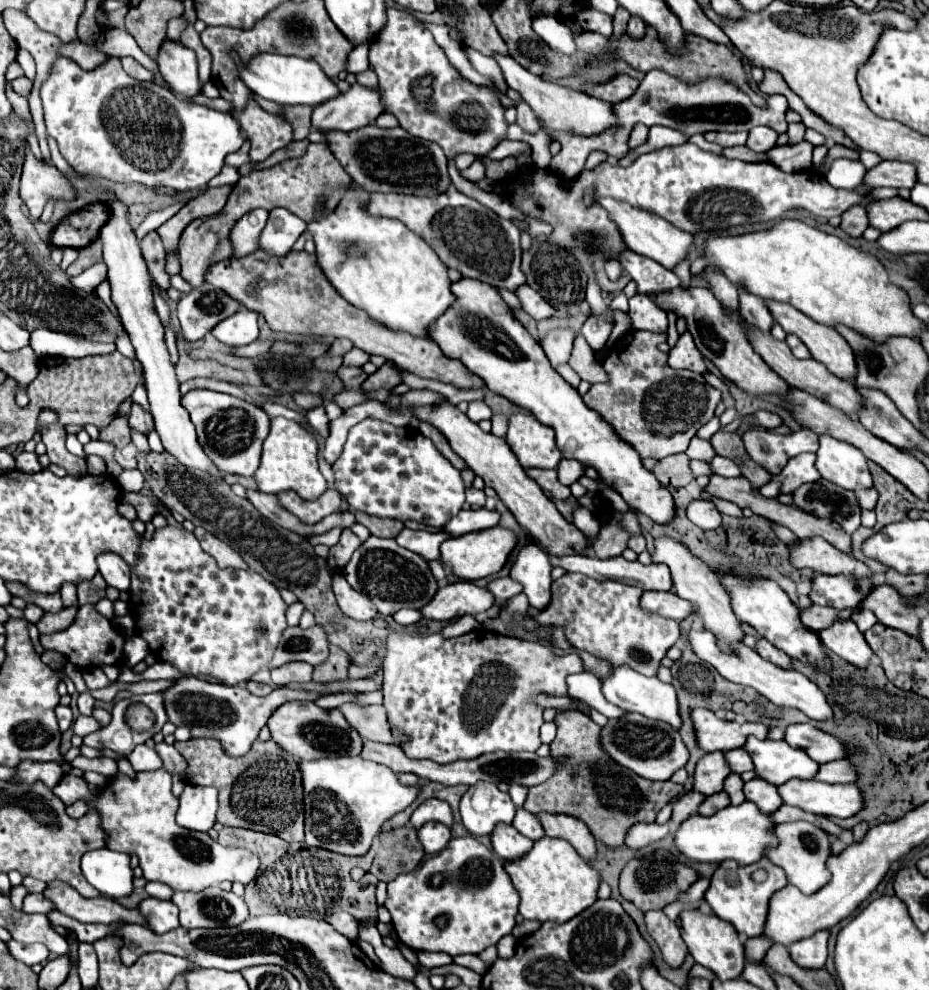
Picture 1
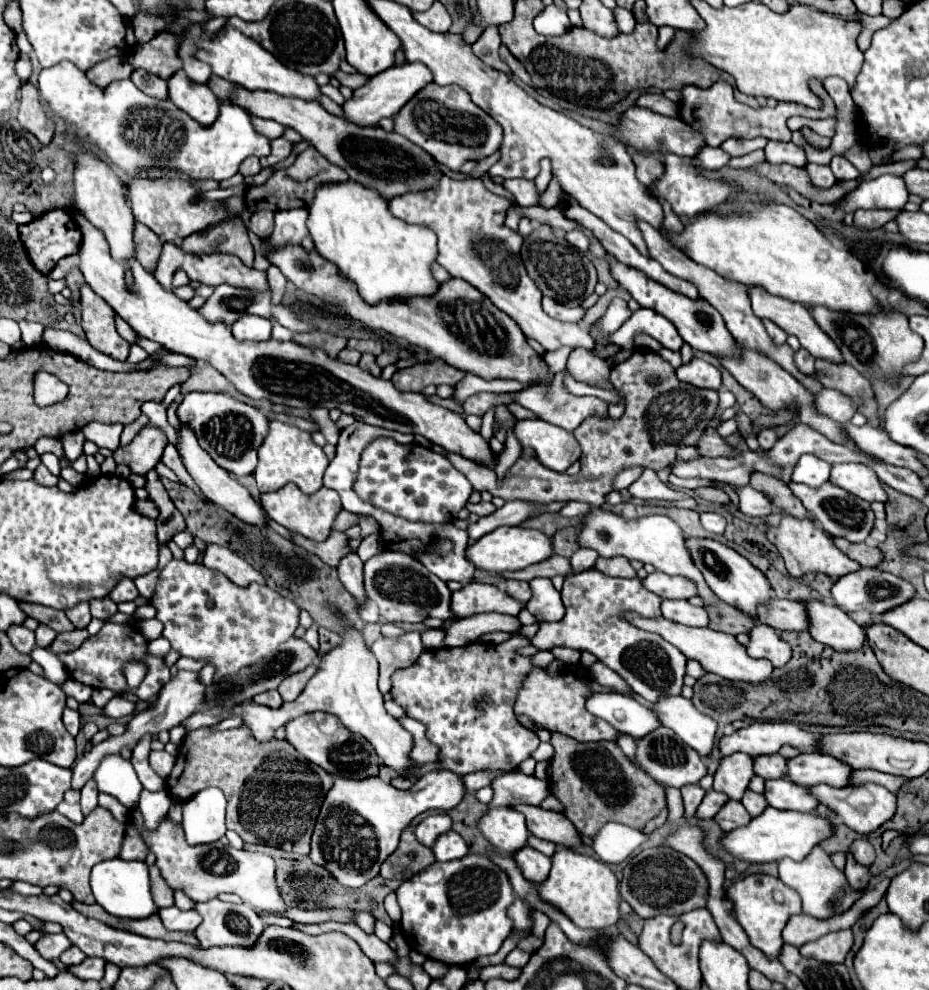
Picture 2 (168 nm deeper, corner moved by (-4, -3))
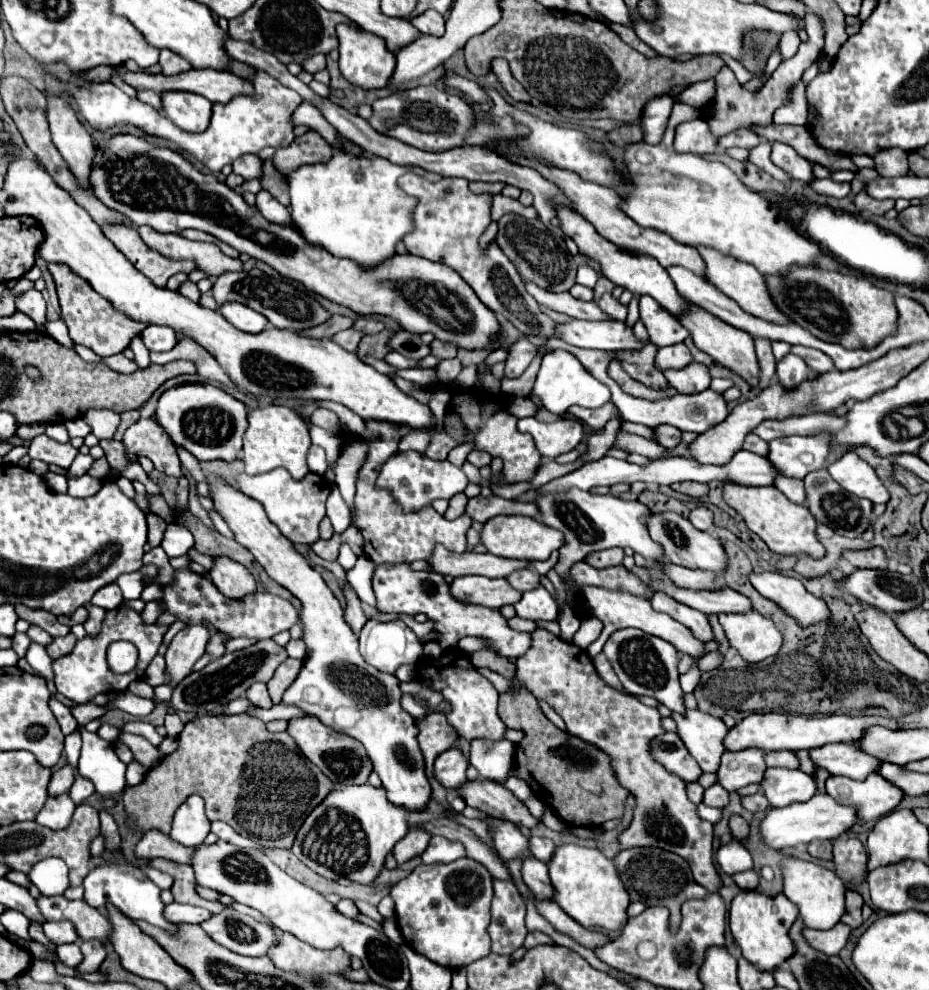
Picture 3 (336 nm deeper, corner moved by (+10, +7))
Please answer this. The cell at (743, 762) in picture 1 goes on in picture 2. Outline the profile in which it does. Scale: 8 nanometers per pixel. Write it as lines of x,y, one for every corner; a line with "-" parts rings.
780,754
756,756
754,758
754,774
762,776
762,778
784,778
786,776
786,762

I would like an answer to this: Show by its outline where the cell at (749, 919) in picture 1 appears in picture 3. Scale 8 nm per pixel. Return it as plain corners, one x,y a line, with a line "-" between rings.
740,892
730,908
730,930
742,956
762,972
774,972
794,954
794,944
788,936
792,924
798,918
796,906
784,896
768,898
762,892

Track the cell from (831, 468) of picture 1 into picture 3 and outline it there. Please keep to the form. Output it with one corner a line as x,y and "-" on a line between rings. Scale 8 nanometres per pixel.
848,452
840,460
828,464
830,476
848,492
868,498
874,504
886,504
890,494
884,488
882,480
874,472
872,466
868,466
858,454

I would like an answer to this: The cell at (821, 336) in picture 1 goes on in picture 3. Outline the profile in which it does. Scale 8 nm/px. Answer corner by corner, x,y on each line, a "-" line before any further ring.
696,246
696,250
700,252
700,256
706,262
706,270
704,270
704,278
708,282
712,282
716,288
720,288
720,292
724,292
728,298
732,298
744,312
748,314
756,314
756,318
764,318
768,322
776,322
776,324
790,324
790,320
774,306
774,302
770,300
770,294
764,286
764,276
748,262
738,262
736,258
728,256
728,254
720,254
718,250
712,250
708,246

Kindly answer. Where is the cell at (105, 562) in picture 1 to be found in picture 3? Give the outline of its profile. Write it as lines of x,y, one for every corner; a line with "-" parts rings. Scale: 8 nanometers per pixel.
108,584
108,586
100,588
100,592
94,594
92,600
90,600
90,604
100,606
100,608
104,608
104,610
118,608
122,602
124,602
124,598
122,598
122,592
120,592
118,584

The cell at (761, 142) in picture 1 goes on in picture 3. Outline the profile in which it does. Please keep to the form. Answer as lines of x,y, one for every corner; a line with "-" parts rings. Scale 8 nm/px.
780,142
772,144
772,162
778,168
782,168
792,180
798,180
798,182
804,182
804,184
810,184
812,180
816,180
816,176
812,172
812,162
802,158
788,144
780,144

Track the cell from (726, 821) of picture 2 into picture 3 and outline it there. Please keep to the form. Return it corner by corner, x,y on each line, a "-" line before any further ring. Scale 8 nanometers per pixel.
732,816
730,818
730,828
732,828
734,840
738,840
738,842
744,842
748,838
748,834
750,834
748,822
744,818
740,818
740,816

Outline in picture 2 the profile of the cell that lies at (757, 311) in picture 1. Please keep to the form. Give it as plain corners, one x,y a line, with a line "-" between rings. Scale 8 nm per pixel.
762,320
762,324
764,324
766,332
770,334
770,338
772,338
776,344
784,344
784,342
786,342
788,334
786,334
782,328
778,328
778,326
776,326
774,322
770,322
770,320

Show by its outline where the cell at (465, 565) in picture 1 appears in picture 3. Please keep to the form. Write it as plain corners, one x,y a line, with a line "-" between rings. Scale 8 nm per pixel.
494,516
482,528
482,544
494,556
516,560
546,560
554,550
564,546
564,534
528,516

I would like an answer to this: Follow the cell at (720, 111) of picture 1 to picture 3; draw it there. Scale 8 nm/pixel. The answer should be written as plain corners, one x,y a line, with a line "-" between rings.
810,12
806,14
806,32
808,32
808,40
800,44
798,54
796,54
794,58
790,58
790,60
784,60
784,62
778,66
778,70
772,74
772,78
770,78
770,80
762,86
762,90
756,92
756,94
744,90
744,88
738,84
734,72
732,72
728,66
724,66
724,68
716,74
716,78
714,78
714,80
716,80
716,98
714,98
714,102
712,102
712,118
708,120
710,130
712,130
714,136
724,136
724,134
728,134
728,132
732,132
732,130
736,130
736,128
750,128
750,126
754,126
754,124
762,124
762,126
772,124
772,114
774,114
774,110
780,108
780,106
784,106
784,104
788,104
788,92
790,92
792,86
802,78
804,70
806,70
814,60
818,60
818,54
820,54
820,50
822,50
822,46
824,46
824,28
822,28
822,22
820,22
814,14
810,14

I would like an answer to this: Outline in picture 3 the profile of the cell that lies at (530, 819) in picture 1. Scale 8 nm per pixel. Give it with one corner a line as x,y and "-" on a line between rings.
530,838
530,846
532,846
532,856
540,862
550,862
554,850
556,850
556,844
548,838

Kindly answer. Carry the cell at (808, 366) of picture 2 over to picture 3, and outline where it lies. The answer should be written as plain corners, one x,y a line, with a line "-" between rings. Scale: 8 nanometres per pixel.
794,354
784,356
784,358
778,362
778,366
776,366
776,378
778,378
778,382
780,382
786,390
798,388
802,382
816,380
818,376
820,376
818,372
808,370
806,362
804,362
800,356
794,356

